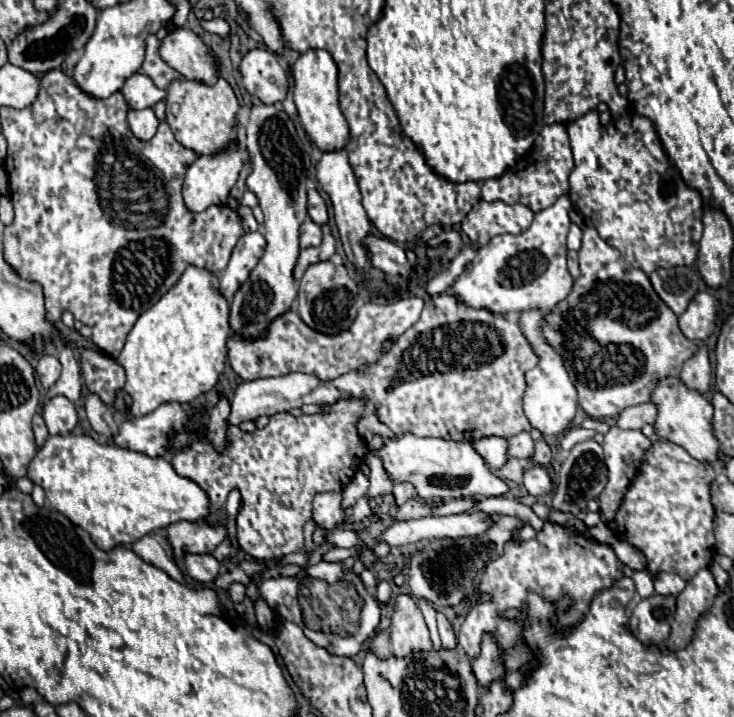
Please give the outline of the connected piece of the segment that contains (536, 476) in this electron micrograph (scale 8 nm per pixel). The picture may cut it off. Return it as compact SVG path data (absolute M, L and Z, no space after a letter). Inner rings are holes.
M533 465L523 475L523 485L533 497L545 497L553 491L553 483L549 477L549 471L541 465Z

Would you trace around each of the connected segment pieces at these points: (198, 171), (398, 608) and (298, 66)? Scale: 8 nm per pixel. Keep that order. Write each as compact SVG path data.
M237 145L217 153L213 157L199 157L187 169L187 175L185 175L185 181L183 181L183 201L185 201L187 209L193 211L193 213L201 213L211 205L225 205L227 199L229 199L229 191L237 183L239 171L243 167L243 157L245 155Z
M399 593L395 597L395 613L391 625L391 649L393 655L405 657L411 651L429 651L431 639L425 619L419 611L417 599L409 593Z
M323 49L303 53L293 65L293 77L295 77L295 105L311 141L321 151L345 149L347 121L343 121L343 111L339 109L339 69L331 53Z

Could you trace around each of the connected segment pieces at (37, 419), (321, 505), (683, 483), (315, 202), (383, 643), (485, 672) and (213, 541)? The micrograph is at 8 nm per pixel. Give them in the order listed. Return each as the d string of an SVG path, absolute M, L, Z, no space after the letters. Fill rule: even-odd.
M39 409L37 415L33 417L33 431L35 431L37 447L41 447L43 441L45 441L45 437L47 437L47 427L45 427L45 421L43 421L43 415L41 415L41 409Z
M319 493L313 501L312 518L317 526L326 529L334 528L347 517L347 513L341 509L341 493Z
M655 441L647 451L641 471L625 493L615 515L617 535L637 547L647 557L647 571L677 573L689 581L699 569L705 569L713 557L713 519L711 479L715 471L703 461L695 461L683 447L671 441Z
M311 189L311 191L309 191L307 211L309 211L309 217L311 217L317 225L325 225L325 223L329 223L327 203L325 203L325 201L323 201L323 197L317 193L317 189Z
M379 631L373 639L371 639L371 645L369 645L371 651L377 653L377 657L385 659L391 655L391 649L389 649L389 633L387 631Z
M491 635L483 637L481 643L481 655L477 659L471 659L475 677L479 685L489 685L491 681L499 679L503 675L503 665L501 665L501 655L497 649L497 643Z
M179 521L169 525L167 529L167 537L173 545L175 555L211 553L227 537L227 527L223 523L207 525L205 521Z

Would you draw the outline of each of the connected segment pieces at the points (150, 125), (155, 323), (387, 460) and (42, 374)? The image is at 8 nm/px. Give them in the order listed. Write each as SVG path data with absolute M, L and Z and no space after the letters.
M141 109L141 111L129 111L127 115L127 121L129 121L129 127L133 131L133 135L137 139L143 139L143 141L149 141L153 139L153 135L157 133L157 127L159 127L159 119L155 117L153 109Z
M189 265L183 277L145 313L139 315L117 361L127 373L125 389L133 397L135 417L155 411L161 403L189 403L209 391L223 373L229 339L229 303L219 293L219 277Z
M405 433L401 437L395 435L385 439L381 449L369 449L369 453L381 459L393 483L411 483L417 497L423 501L467 499L477 495L497 497L509 491L509 487L487 469L483 457L479 457L479 453L475 453L475 449L471 449L471 445L465 441L457 443L449 439L415 437L413 433Z
M43 355L35 367L37 375L39 375L39 381L43 385L43 389L49 389L55 385L55 381L59 379L59 373L61 373L61 365L59 365L59 359L55 355Z

